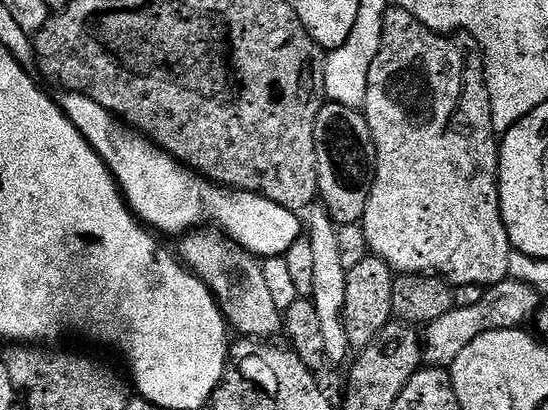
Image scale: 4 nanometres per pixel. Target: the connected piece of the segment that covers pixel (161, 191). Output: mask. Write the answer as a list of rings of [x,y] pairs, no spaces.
[[[62,91],[59,103],[63,114],[83,134],[83,138],[99,154],[102,162],[109,167],[113,179],[117,181],[125,203],[129,205],[130,212],[148,226],[154,233],[166,232],[174,238],[186,232],[200,229],[210,220],[214,229],[220,230],[233,240],[238,248],[243,248],[258,258],[281,258],[298,238],[303,235],[303,220],[298,213],[279,206],[279,202],[271,202],[254,192],[243,192],[239,188],[227,188],[214,184],[198,174],[192,168],[186,168],[181,161],[162,150],[158,144],[153,143],[147,136],[142,136],[135,128],[130,128],[121,117],[109,112],[99,102],[87,98],[87,94]]]

